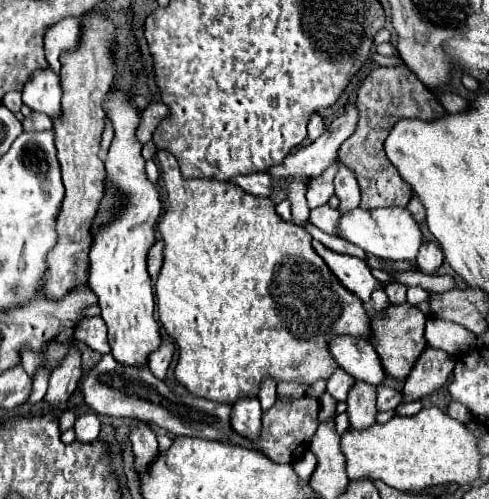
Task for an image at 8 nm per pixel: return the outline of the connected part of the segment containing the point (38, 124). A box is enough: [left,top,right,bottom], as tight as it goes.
[23,112,53,130]

